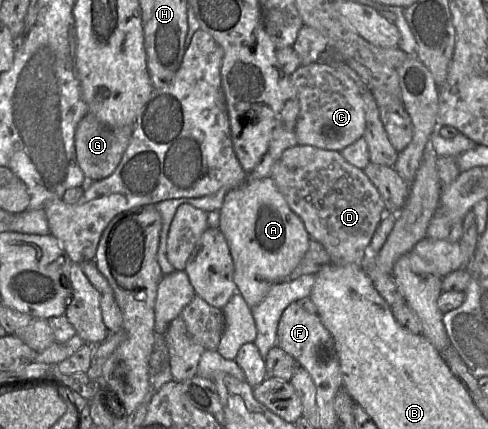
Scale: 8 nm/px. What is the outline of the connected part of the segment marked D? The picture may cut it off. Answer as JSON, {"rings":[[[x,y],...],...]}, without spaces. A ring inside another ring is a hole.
{"rings":[[[296,145],[286,149],[272,167],[270,177],[289,208],[302,220],[310,239],[319,242],[335,265],[362,266],[365,249],[386,213],[384,202],[363,170],[349,164],[337,151]]]}

